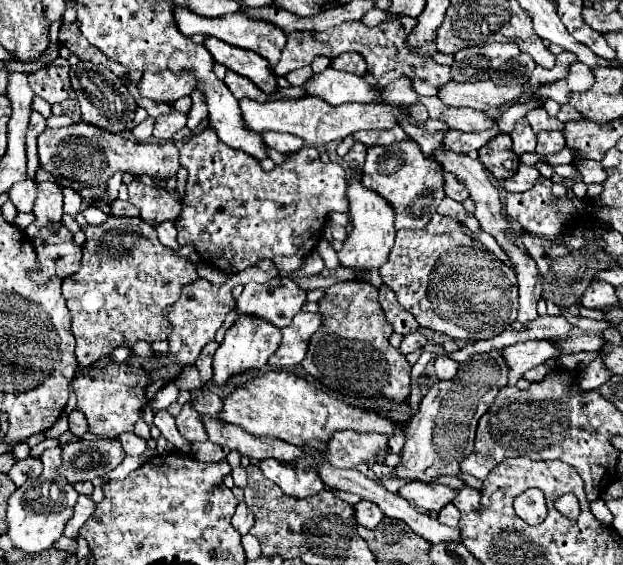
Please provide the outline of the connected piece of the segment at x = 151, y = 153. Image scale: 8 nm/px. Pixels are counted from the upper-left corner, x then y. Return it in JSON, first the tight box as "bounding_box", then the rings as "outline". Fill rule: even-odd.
{"bounding_box":[38,123,180,191],"outline":[[[76,123],[60,129],[44,129],[38,137],[40,167],[56,177],[56,181],[74,191],[104,185],[114,173],[128,171],[132,175],[148,175],[160,183],[176,177],[180,171],[179,149],[172,143],[140,143],[130,137],[120,137],[88,123]]]}

